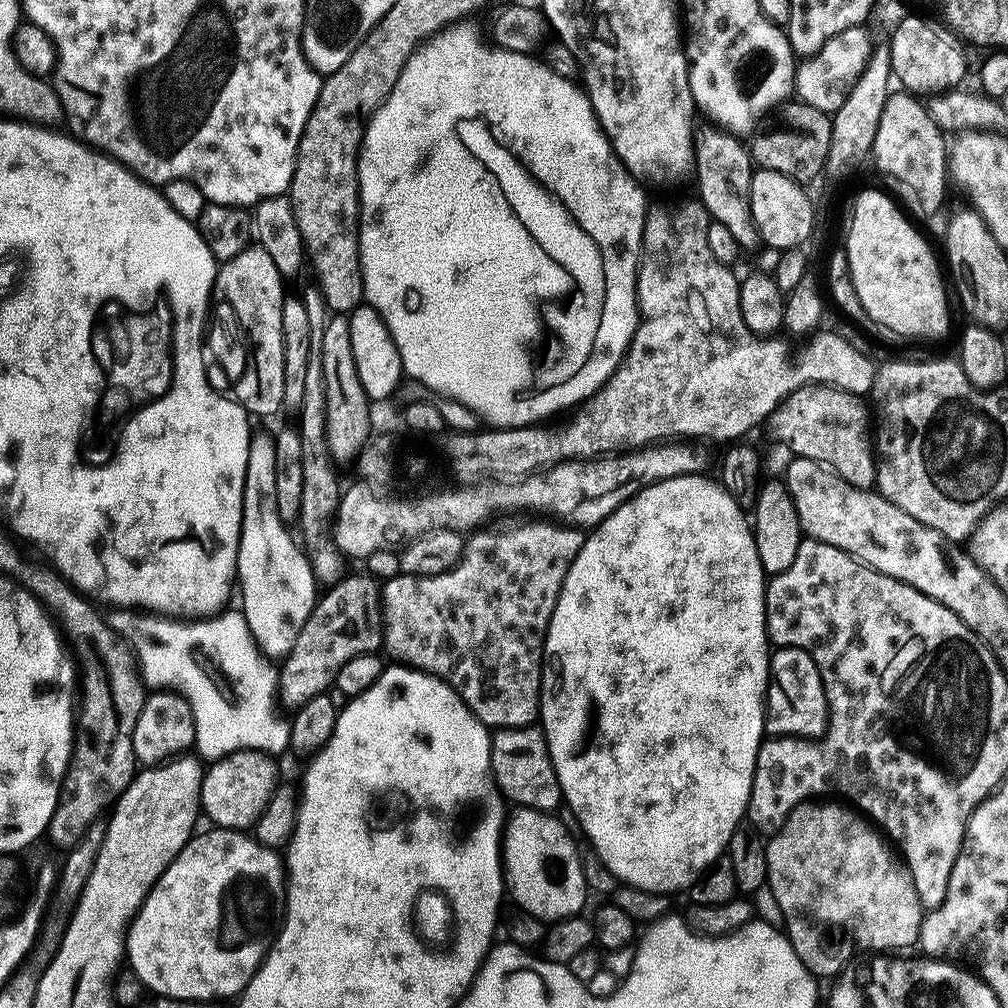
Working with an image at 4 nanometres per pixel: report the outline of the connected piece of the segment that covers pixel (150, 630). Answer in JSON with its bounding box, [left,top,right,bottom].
[110,610,290,762]

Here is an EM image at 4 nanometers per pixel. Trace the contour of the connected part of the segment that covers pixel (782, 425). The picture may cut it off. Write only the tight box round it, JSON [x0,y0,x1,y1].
[770,384,876,490]

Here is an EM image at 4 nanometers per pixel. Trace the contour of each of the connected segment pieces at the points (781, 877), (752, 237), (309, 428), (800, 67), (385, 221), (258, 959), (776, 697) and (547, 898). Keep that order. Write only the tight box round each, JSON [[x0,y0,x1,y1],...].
[[766,802,926,978],[693,124,759,246],[298,394,345,586],[794,27,874,114],[360,30,650,429],[126,827,286,1002],[764,648,828,738],[502,807,590,922]]

